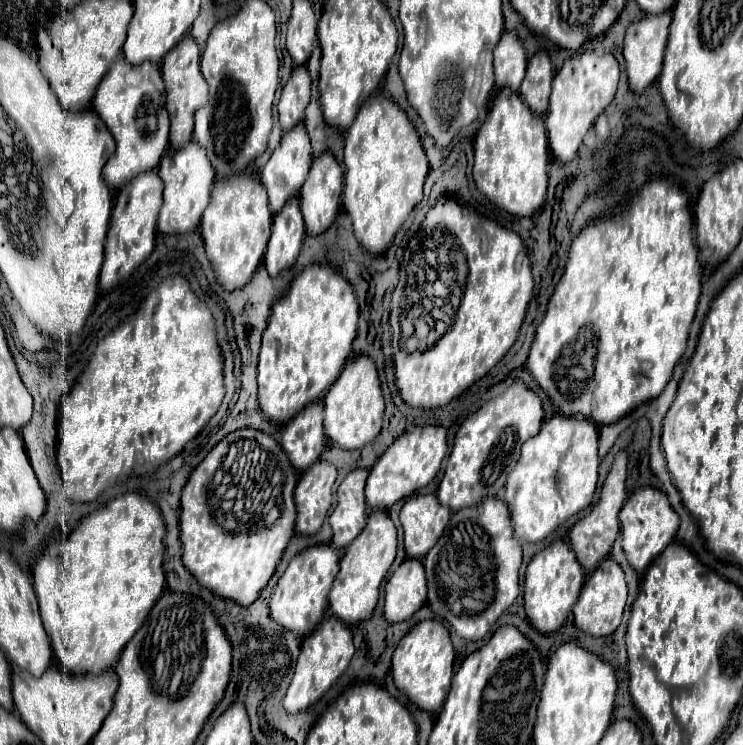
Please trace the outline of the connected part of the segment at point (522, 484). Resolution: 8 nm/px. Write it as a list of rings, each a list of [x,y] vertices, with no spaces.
[[[556,414],[546,420],[540,432],[522,444],[516,468],[506,480],[506,504],[512,512],[514,536],[528,542],[538,542],[554,532],[568,516],[580,512],[592,502],[598,482],[598,426],[582,416]]]

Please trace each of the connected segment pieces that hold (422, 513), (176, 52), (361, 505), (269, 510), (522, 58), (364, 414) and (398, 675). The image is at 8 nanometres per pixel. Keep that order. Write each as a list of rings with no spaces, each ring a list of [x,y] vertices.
[[[418,494],[406,500],[400,510],[404,530],[404,546],[410,558],[424,558],[426,552],[442,536],[452,510],[442,506],[434,494]]]
[[[186,36],[168,52],[162,62],[162,76],[166,82],[166,108],[170,114],[170,146],[180,148],[180,144],[192,140],[194,128],[194,112],[204,104],[204,96],[208,94],[206,80],[200,72],[200,48],[192,36]]]
[[[356,468],[348,472],[348,476],[338,486],[338,502],[328,518],[334,532],[332,546],[338,550],[346,548],[364,528],[366,508],[368,508],[364,498],[366,478],[368,478],[368,470]]]
[[[234,430],[208,452],[208,456],[190,474],[180,500],[180,540],[184,548],[182,562],[204,588],[222,598],[230,598],[240,606],[248,606],[256,600],[274,574],[290,538],[294,536],[294,486],[296,470],[292,468],[288,456],[272,436],[260,430]]]
[[[504,30],[500,42],[494,48],[494,76],[496,88],[508,86],[518,92],[526,72],[526,52],[516,32]]]
[[[360,354],[342,368],[338,380],[334,380],[324,396],[324,432],[340,448],[362,448],[378,436],[382,428],[382,416],[384,398],[378,382],[376,364],[368,354]]]
[[[424,620],[416,624],[396,646],[392,656],[392,676],[394,684],[406,692],[406,696],[416,702],[422,710],[440,712],[454,674],[454,648],[450,632],[438,620]]]

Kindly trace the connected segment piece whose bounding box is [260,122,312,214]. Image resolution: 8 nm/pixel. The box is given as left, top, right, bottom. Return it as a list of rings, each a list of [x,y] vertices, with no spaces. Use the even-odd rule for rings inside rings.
[[[300,122],[296,124],[296,128],[288,130],[280,144],[274,148],[270,160],[266,162],[264,170],[262,170],[262,176],[260,180],[264,182],[266,190],[268,190],[268,200],[270,200],[270,208],[272,212],[276,214],[290,196],[298,196],[306,176],[308,176],[308,170],[310,170],[310,162],[312,162],[312,146],[310,146],[310,140],[308,140],[308,132],[306,132],[306,126]]]

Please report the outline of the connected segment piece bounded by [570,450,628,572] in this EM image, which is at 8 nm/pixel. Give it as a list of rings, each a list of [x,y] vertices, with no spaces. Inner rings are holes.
[[[620,450],[614,456],[614,462],[606,474],[604,484],[602,484],[600,500],[592,506],[590,514],[586,514],[582,520],[578,520],[570,530],[570,546],[572,546],[578,562],[582,564],[582,568],[588,572],[592,572],[592,568],[596,568],[596,564],[600,560],[604,560],[604,556],[608,556],[612,542],[618,536],[618,530],[620,530],[618,512],[620,512],[620,508],[628,496],[628,492],[626,492],[626,468],[628,468],[628,454],[624,450]]]

